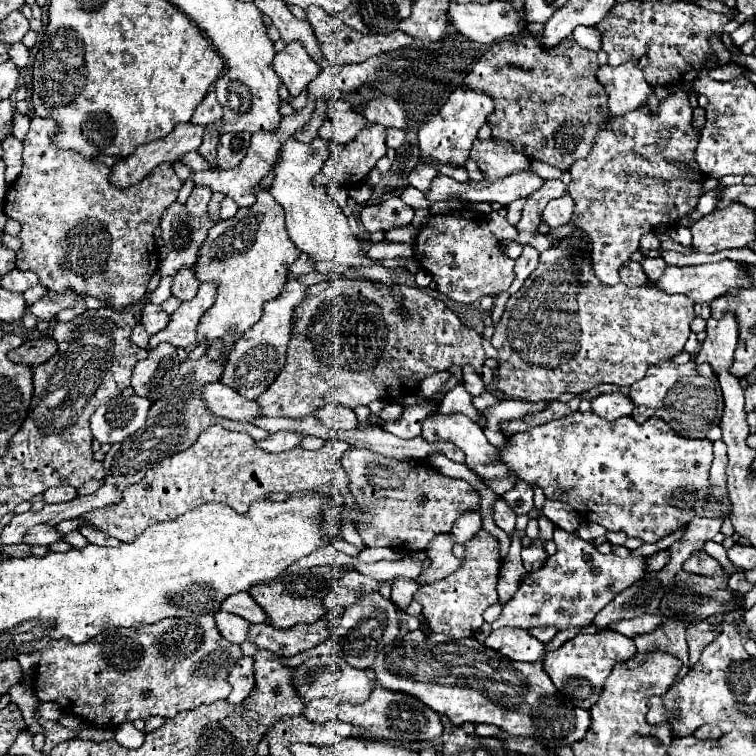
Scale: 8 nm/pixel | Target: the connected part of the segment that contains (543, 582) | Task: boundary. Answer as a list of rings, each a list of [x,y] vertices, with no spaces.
[[[556,527],[554,531],[554,543],[558,547],[556,555],[548,557],[542,569],[524,577],[514,597],[504,603],[500,617],[492,623],[492,629],[532,629],[548,625],[556,627],[558,631],[564,631],[574,627],[588,627],[592,625],[600,609],[604,609],[618,593],[640,581],[648,573],[646,557],[622,559],[614,553],[602,555],[592,543],[560,527]]]

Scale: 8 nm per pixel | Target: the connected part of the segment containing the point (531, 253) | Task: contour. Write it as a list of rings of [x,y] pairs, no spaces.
[[[523,246],[522,255],[516,259],[516,279],[514,279],[514,283],[518,283],[518,285],[524,283],[524,279],[536,269],[538,257],[540,257],[540,253],[534,247]]]

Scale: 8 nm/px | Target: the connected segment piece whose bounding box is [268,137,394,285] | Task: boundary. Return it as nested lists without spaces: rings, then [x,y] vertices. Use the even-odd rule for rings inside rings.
[[[290,137],[280,147],[280,157],[274,165],[274,181],[270,185],[270,195],[284,207],[286,213],[286,229],[294,245],[312,255],[316,261],[334,261],[340,265],[348,265],[356,269],[356,277],[372,281],[372,283],[394,283],[394,275],[386,269],[380,261],[372,261],[368,255],[360,251],[358,239],[352,235],[348,227],[348,219],[338,209],[326,191],[326,185],[314,185],[314,177],[320,171],[322,163],[328,159],[330,141],[326,139],[312,139],[310,143],[302,143],[296,137]]]

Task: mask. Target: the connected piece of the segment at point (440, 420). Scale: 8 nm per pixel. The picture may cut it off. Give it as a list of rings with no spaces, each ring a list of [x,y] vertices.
[[[434,413],[430,419],[422,422],[422,439],[428,443],[438,441],[452,441],[456,443],[464,453],[466,453],[466,465],[476,471],[482,479],[494,479],[494,477],[510,477],[510,469],[504,465],[504,461],[498,461],[498,447],[494,447],[492,443],[488,443],[484,431],[480,425],[472,423],[468,417],[464,415],[444,416],[440,413]]]

